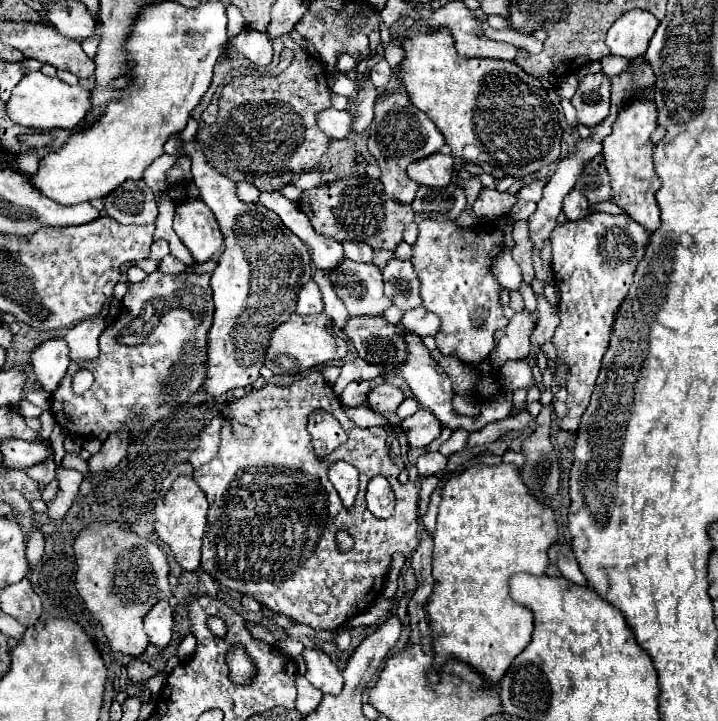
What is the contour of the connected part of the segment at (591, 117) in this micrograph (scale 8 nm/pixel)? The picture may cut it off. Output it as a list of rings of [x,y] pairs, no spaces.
[[[604,72],[584,76],[572,98],[572,106],[580,124],[588,128],[600,124],[610,110],[610,76]]]

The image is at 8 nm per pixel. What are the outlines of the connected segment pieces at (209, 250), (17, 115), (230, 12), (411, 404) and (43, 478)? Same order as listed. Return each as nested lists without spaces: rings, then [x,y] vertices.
[[[188,200],[178,206],[174,232],[190,250],[194,262],[202,264],[222,250],[222,232],[212,210],[202,200]]]
[[[32,72],[28,78],[24,78],[14,90],[12,98],[6,104],[8,116],[26,128],[36,130],[52,130],[52,128],[64,128],[64,130],[76,130],[78,124],[86,118],[86,114],[92,108],[92,92],[82,86],[70,86],[66,82],[60,82],[58,78],[44,76],[42,72]]]
[[[232,4],[228,6],[226,16],[228,16],[228,36],[234,38],[244,30],[244,18],[242,18],[240,10],[236,6],[232,6]]]
[[[406,398],[402,404],[398,407],[396,413],[400,417],[401,420],[411,416],[418,410],[418,402],[413,398]]]
[[[50,458],[48,462],[44,462],[44,464],[28,470],[28,476],[34,478],[34,480],[36,480],[38,484],[42,484],[42,486],[50,484],[50,482],[54,480],[54,460]]]

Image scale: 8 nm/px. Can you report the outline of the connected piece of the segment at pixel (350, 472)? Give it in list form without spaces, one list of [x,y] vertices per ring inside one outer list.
[[[334,462],[328,468],[328,478],[334,484],[334,488],[338,490],[344,506],[352,506],[356,492],[358,492],[358,474],[356,468],[348,462]]]

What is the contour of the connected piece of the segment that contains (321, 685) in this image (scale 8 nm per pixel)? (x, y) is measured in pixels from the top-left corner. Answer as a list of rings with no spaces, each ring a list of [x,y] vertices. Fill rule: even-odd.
[[[304,648],[302,658],[308,666],[306,678],[314,688],[318,688],[324,694],[338,696],[342,692],[342,672],[338,666],[330,660],[328,654],[316,648]]]

